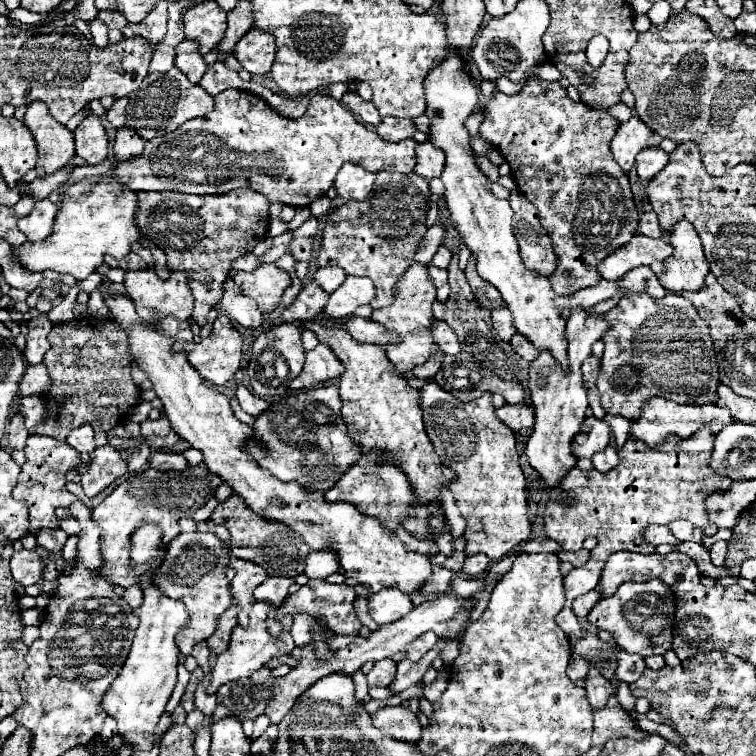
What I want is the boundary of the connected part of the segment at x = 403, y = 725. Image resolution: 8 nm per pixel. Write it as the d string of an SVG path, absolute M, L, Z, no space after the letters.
M382 707L374 713L374 725L380 727L386 735L416 743L422 737L422 725L418 717L406 707Z

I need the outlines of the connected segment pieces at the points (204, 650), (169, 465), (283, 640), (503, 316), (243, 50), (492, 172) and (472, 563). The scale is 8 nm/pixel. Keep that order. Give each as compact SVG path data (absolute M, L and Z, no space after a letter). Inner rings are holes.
M206 639L202 643L196 643L194 649L192 649L192 657L198 661L198 665L204 669L204 673L210 671L210 667L208 667L208 653L210 653L210 649L206 645Z
M158 451L150 459L150 467L160 469L160 471L178 471L178 469L186 469L188 467L188 461L184 459L184 455Z
M256 601L250 609L250 625L248 627L234 627L232 631L232 639L230 639L230 649L226 649L224 653L218 655L218 661L214 665L212 671L212 681L206 689L206 693L216 693L220 685L242 679L242 677L250 677L252 673L256 673L258 669L262 669L270 659L280 657L280 655L288 655L294 649L294 641L290 635L290 627L294 623L294 619L290 615L282 615L282 631L286 631L286 635L280 635L278 639L274 639L274 635L270 635L270 631L266 631L266 619L276 611L278 607L272 607L272 603L266 601Z
M496 309L496 311L492 311L492 325L498 331L498 335L502 337L502 341L510 341L512 335L516 333L508 309Z
M252 27L234 47L234 55L240 65L252 75L264 75L274 63L274 35L268 31L258 31Z
M476 155L476 161L478 161L478 165L482 167L482 171L484 171L492 181L496 181L496 177L500 175L500 173L498 173L498 165L494 165L488 157L482 157L482 155Z
M476 553L464 561L462 575L464 577L482 577L488 567L490 567L490 559L484 553Z

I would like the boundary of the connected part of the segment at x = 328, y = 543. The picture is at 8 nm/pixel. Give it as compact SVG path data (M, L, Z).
M102 281L98 291L104 295L104 303L112 319L122 327L122 331L126 331L130 361L138 365L152 381L172 429L192 447L202 451L206 467L224 479L234 493L244 497L250 509L254 509L258 515L262 513L266 519L286 523L290 529L302 535L310 549L334 549L340 559L338 571L344 577L356 579L372 593L378 593L384 587L396 587L406 595L420 593L422 583L426 583L426 579L432 575L426 555L406 551L404 543L392 535L388 527L382 527L382 523L378 523L374 517L362 515L352 503L330 503L324 499L322 491L308 493L298 483L284 483L268 469L260 467L258 461L244 449L252 429L234 417L228 397L202 381L202 375L190 367L182 351L172 351L176 339L170 339L170 335L162 335L162 331L158 331L158 311L154 311L152 321L142 321L138 319L136 307L128 295L110 291L110 281Z

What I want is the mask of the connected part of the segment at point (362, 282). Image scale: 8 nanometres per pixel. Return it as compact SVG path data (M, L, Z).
M346 277L346 281L330 293L330 301L326 305L326 313L334 319L350 317L352 311L364 303L372 303L376 297L376 287L370 279L364 277Z

